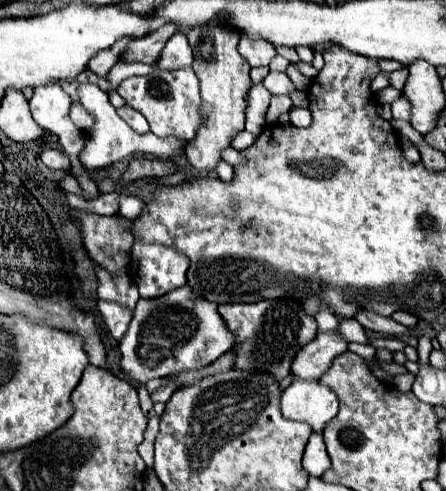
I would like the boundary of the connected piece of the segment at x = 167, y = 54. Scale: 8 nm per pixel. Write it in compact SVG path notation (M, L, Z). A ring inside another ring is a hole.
M176 31L160 53L156 69L180 69L192 65L192 49L182 31Z

